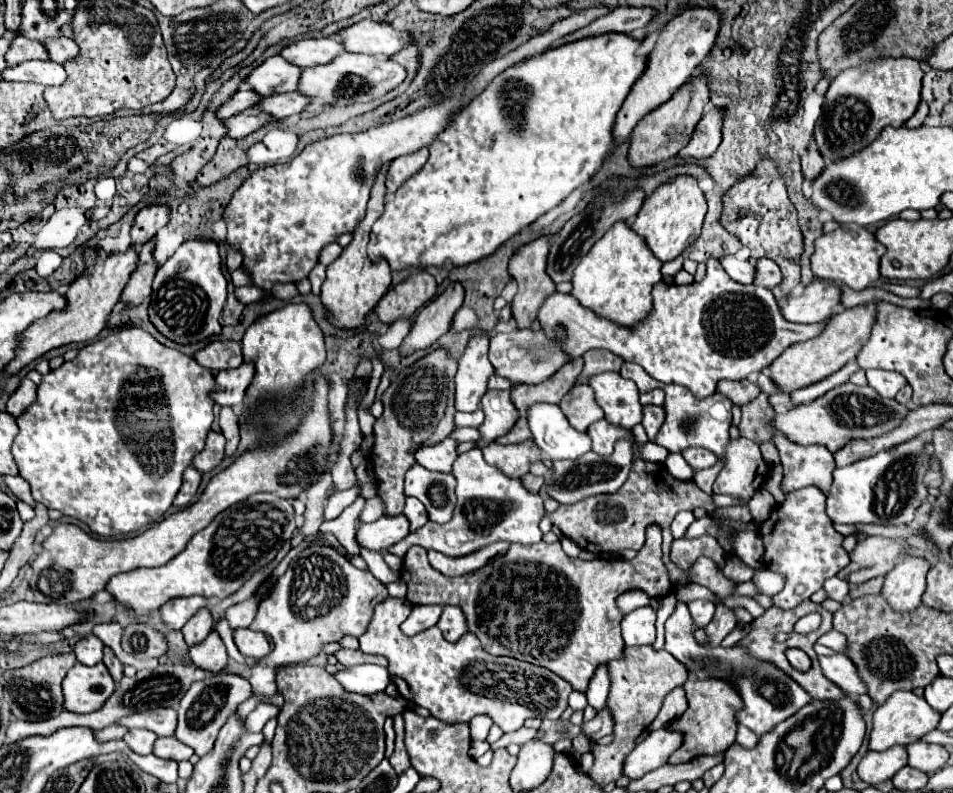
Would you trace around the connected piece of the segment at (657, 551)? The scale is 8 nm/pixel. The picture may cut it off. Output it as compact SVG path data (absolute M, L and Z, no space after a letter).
M652 524L646 530L646 542L642 550L632 560L594 558L586 562L580 558L568 558L562 552L560 542L554 544L538 542L532 546L512 544L504 556L490 560L484 568L458 578L448 578L430 566L430 562L426 560L426 550L422 546L412 546L404 556L404 570L400 572L400 576L408 586L406 598L410 604L460 606L466 616L468 630L478 636L486 652L494 656L514 656L530 664L544 666L554 674L562 676L564 680L568 680L572 688L586 692L586 686L600 664L610 662L614 658L622 658L624 648L624 640L620 636L622 614L616 608L616 596L626 590L638 588L648 592L650 598L658 598L666 596L672 590L662 557L662 531L658 525Z

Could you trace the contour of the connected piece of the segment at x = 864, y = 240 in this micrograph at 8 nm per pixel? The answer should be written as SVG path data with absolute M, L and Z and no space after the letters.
M840 226L816 240L816 252L812 254L812 272L818 278L836 280L854 290L864 290L880 278L878 266L884 250L886 248L864 226Z

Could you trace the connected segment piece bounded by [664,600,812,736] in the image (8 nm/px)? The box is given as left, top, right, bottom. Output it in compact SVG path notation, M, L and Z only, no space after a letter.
M678 600L672 616L666 620L666 646L664 648L674 658L678 658L682 664L686 664L686 668L692 674L696 674L700 680L712 676L712 678L724 678L724 680L730 680L732 684L736 684L738 692L744 700L744 708L736 714L736 718L740 724L750 728L756 736L770 732L778 722L794 716L802 706L812 702L810 694L804 688L800 688L790 676L786 676L782 670L778 670L774 664L760 662L756 658L752 658L750 654L746 654L746 650L742 650L738 646L734 646L734 648L722 648L722 646L702 648L690 634L692 630L694 630L694 622L690 616L690 610L684 602Z

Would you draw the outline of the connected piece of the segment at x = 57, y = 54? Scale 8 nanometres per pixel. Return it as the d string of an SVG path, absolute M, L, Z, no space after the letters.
M66 36L52 38L50 42L42 42L42 44L46 44L46 48L48 48L50 60L54 60L58 64L62 64L62 62L66 62L66 60L70 60L70 58L74 58L78 54L78 46Z

